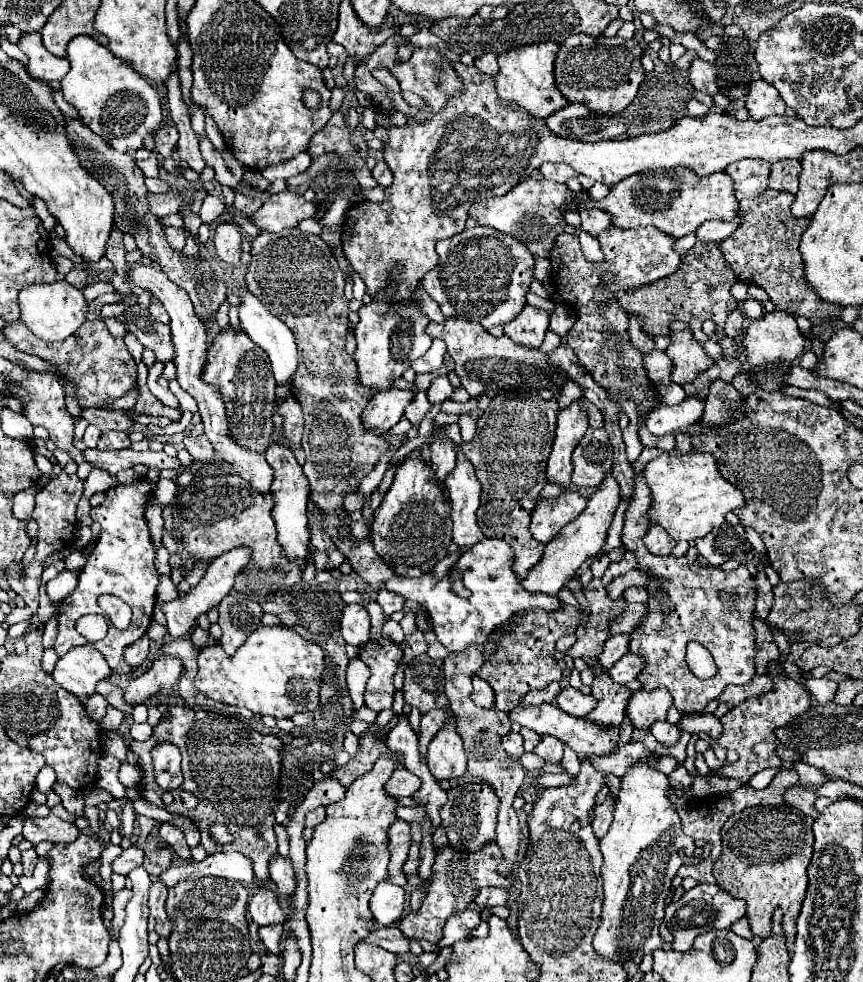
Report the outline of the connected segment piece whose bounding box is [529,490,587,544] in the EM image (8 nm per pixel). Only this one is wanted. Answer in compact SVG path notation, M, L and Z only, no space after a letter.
M565 490L559 498L549 498L549 500L539 500L537 508L533 510L533 520L531 520L531 534L547 544L553 538L557 538L559 530L567 526L573 518L577 518L587 506L587 500L573 490Z

